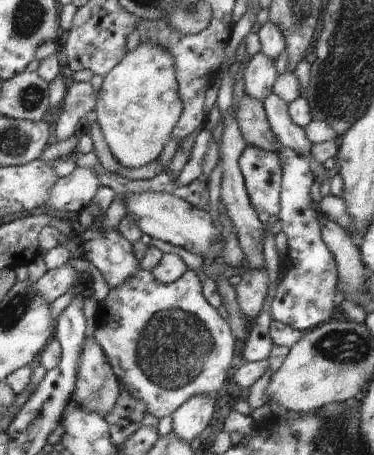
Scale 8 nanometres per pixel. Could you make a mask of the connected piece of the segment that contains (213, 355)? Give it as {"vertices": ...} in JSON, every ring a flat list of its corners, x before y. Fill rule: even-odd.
{"vertices":[[144,268,140,269,127,283,118,288,111,289,107,299,97,309,96,323,97,329,95,336,108,355,110,362,113,364,115,373,121,381,122,388,126,393,130,393,134,398,144,401,149,407,148,412,156,418,164,418,174,414,182,405,185,405,190,398,196,395,210,395,217,400,219,412,224,409,222,398,224,388,226,388,226,380,228,380,228,372,232,368,232,362,236,358,236,346,238,346,238,338,232,332,232,326,228,323,228,319,224,318,217,308,208,302,208,298,204,296,204,284,200,280,200,276,190,269,177,283,164,284,152,280,152,276,147,274]]}

